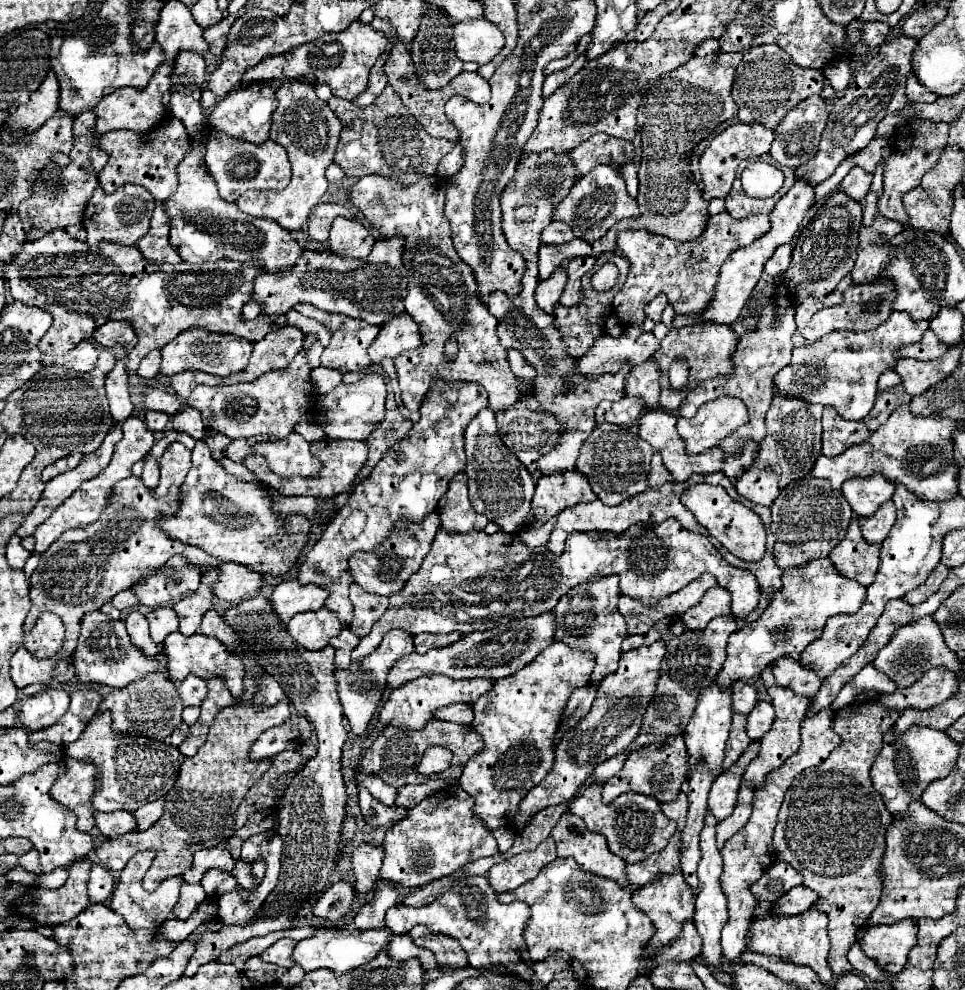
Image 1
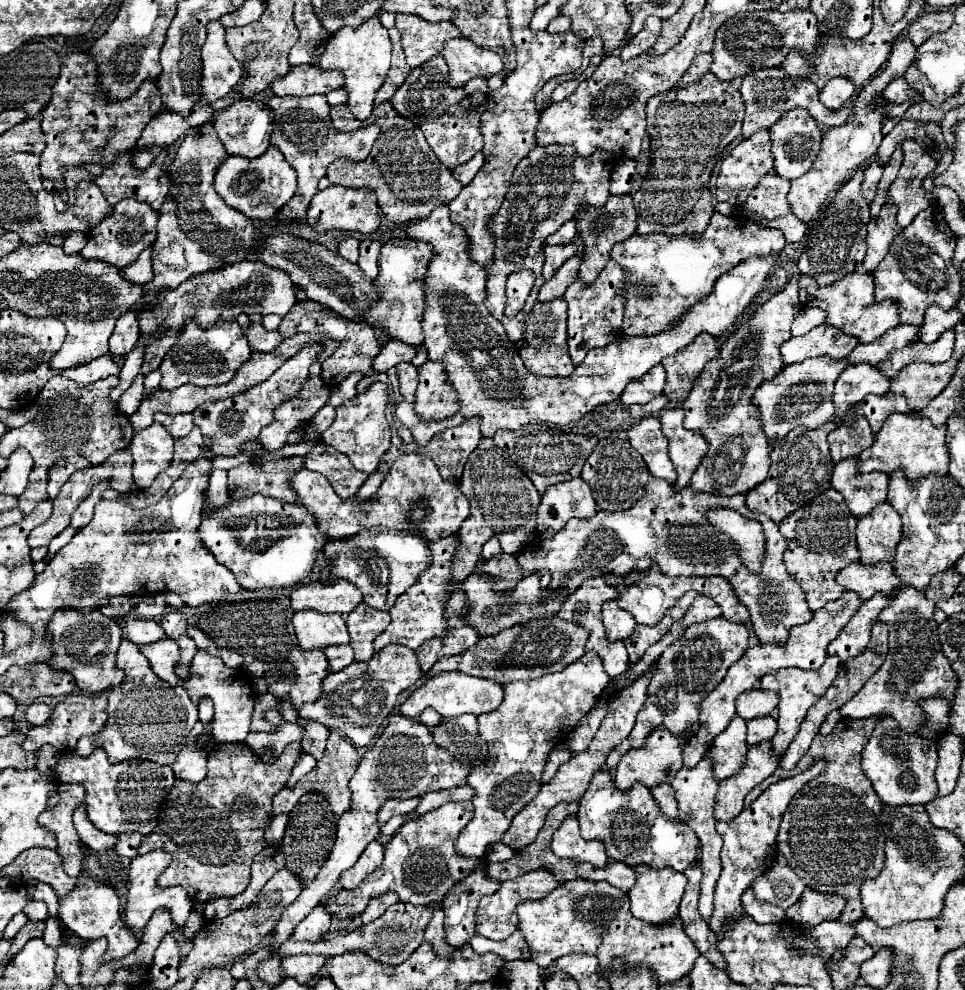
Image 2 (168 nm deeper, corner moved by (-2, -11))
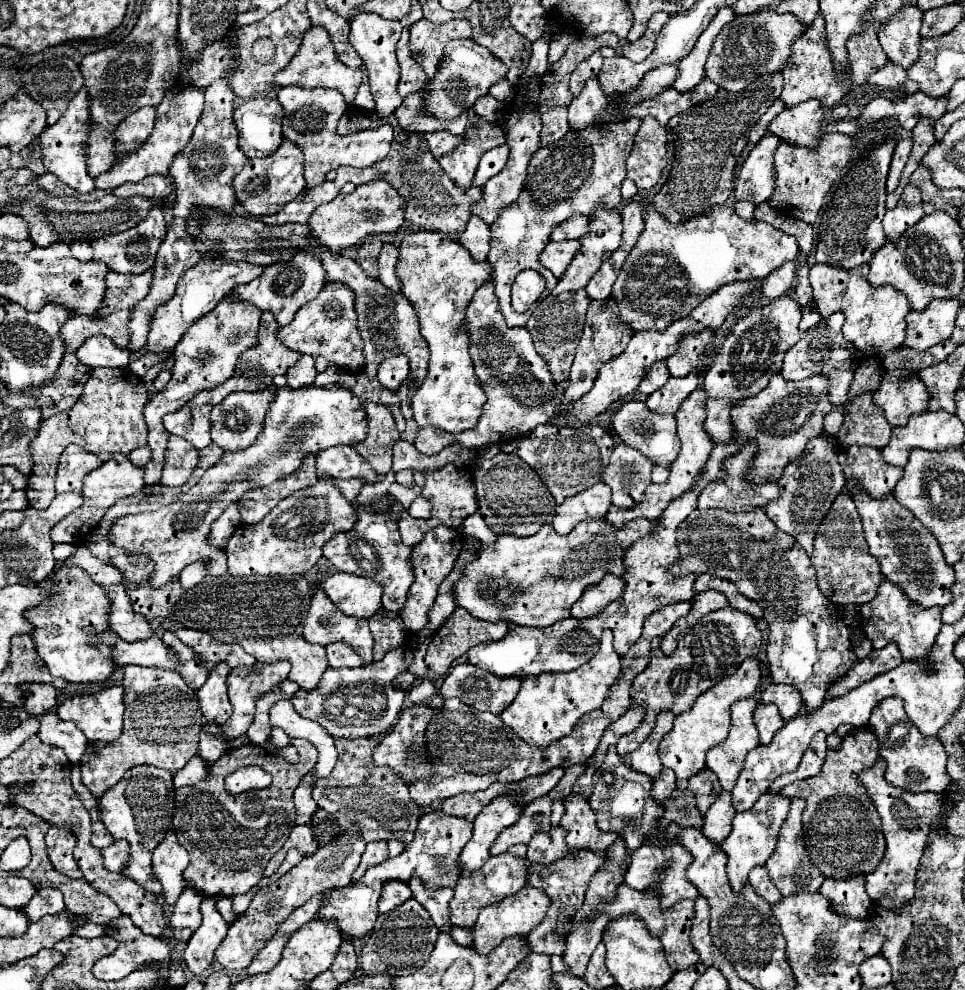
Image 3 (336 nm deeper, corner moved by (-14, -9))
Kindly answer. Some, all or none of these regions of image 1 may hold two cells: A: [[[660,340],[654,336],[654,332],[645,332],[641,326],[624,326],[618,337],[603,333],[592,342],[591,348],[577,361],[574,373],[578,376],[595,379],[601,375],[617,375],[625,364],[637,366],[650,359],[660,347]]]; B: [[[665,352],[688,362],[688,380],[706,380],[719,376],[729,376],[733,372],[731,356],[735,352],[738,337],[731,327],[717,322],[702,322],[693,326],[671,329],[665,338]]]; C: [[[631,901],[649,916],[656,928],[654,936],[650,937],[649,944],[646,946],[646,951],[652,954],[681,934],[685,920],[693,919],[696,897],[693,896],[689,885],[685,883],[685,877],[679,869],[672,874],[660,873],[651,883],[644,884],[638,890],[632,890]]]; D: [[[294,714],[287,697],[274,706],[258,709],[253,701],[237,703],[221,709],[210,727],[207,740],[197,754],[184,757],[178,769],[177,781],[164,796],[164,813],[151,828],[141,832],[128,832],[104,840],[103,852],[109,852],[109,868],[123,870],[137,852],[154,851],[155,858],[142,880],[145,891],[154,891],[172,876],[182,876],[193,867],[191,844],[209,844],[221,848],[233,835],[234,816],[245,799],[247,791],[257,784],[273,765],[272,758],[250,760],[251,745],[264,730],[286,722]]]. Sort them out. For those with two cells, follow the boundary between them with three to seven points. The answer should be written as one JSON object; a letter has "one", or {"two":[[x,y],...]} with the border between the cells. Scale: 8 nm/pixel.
{"A":"one","B":"one","C":"one","D":"one"}

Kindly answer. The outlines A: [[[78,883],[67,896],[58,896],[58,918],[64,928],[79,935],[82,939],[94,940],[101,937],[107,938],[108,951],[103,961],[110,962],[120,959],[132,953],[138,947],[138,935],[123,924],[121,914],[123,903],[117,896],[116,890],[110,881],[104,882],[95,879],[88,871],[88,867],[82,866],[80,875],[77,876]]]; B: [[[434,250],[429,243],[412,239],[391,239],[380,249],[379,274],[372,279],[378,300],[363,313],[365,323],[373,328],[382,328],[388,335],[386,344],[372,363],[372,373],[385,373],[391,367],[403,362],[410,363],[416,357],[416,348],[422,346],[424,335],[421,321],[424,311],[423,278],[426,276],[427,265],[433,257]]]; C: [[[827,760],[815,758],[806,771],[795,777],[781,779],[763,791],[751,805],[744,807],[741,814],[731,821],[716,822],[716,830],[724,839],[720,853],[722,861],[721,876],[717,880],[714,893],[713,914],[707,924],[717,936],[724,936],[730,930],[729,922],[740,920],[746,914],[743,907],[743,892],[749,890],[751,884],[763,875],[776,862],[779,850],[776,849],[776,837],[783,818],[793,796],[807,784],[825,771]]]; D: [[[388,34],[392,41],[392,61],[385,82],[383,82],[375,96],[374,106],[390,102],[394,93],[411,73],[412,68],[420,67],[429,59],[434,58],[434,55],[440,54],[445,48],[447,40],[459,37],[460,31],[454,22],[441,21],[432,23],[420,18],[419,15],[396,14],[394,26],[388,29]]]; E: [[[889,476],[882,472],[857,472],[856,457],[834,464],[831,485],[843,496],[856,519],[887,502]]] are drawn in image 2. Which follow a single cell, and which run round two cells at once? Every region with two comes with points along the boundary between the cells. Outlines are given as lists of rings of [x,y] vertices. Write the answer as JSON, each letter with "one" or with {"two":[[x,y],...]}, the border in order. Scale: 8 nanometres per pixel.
{"A":"one","B":{"two":[[389,339],[392,337],[416,347]]},"C":"one","D":{"two":[[393,26],[399,33],[400,45],[405,61],[412,67]]},"E":"one"}

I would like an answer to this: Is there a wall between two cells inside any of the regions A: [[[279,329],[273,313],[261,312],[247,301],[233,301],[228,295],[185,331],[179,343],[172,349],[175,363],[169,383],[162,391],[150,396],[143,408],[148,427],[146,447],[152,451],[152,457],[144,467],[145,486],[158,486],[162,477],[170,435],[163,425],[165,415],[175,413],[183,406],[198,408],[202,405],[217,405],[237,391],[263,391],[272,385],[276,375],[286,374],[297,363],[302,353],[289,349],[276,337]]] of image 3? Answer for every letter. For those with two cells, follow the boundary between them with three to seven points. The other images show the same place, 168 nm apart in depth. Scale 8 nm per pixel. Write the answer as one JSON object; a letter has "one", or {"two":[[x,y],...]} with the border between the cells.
{"A":{"two":[[262,312],[256,343],[236,360],[232,374],[221,384],[197,392],[183,405]]}}

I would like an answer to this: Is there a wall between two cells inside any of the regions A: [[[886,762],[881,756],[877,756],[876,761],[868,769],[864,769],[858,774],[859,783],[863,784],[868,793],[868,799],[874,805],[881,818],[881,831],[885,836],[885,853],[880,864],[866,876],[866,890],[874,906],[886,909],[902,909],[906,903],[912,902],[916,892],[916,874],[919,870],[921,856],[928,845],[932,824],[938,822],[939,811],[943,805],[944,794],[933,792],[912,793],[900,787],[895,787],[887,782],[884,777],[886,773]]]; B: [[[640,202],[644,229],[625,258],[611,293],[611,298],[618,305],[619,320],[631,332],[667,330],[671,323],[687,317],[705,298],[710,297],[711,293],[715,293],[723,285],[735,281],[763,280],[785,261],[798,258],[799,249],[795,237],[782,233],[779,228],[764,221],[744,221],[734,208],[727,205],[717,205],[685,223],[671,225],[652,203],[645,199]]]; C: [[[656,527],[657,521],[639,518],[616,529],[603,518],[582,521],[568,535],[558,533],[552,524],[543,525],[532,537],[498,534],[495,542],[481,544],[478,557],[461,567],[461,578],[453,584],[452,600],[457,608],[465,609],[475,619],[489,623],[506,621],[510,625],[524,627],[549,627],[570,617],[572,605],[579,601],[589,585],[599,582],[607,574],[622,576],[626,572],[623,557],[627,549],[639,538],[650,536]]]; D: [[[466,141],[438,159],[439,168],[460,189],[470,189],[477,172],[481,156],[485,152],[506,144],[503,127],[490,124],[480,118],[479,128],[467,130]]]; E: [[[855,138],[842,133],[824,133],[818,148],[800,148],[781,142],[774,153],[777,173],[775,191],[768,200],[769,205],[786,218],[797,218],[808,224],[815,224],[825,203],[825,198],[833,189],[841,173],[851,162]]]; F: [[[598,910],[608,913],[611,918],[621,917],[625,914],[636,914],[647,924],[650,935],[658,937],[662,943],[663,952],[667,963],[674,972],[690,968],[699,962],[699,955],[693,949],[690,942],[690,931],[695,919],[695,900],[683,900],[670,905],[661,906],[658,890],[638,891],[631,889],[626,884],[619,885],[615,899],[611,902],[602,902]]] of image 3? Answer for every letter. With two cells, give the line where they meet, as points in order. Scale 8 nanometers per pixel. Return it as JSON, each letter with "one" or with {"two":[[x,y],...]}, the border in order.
{"A":"one","B":"one","C":"one","D":"one","E":"one","F":"one"}

